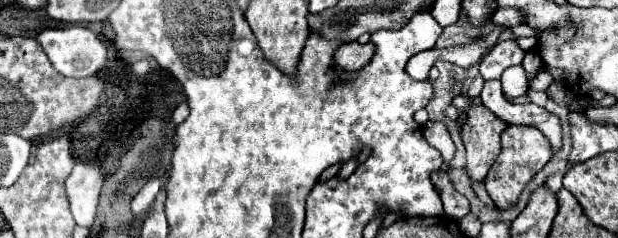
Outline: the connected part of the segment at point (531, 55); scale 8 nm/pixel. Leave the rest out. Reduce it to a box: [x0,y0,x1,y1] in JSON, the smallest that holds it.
[522,50,541,81]

